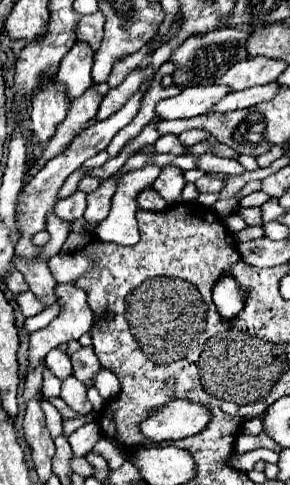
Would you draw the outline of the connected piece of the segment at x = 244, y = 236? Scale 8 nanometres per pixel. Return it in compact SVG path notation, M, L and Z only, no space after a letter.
M248 226L248 228L244 228L244 230L240 230L240 232L236 234L238 242L246 242L246 240L254 240L254 238L262 238L262 236L264 236L264 230L262 230L262 228L254 228L254 226Z

